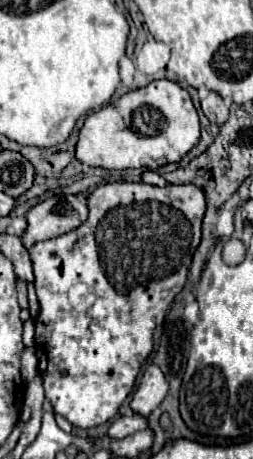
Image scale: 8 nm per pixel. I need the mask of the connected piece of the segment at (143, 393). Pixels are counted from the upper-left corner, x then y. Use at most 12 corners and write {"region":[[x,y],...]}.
{"region":[[149,364],[133,394],[133,412],[147,416],[163,402],[167,380]]}

